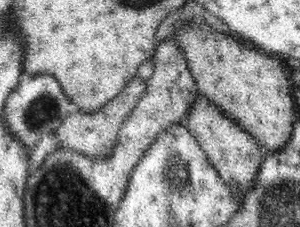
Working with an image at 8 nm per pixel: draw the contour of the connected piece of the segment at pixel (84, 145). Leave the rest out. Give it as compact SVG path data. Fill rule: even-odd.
M135 77L124 85L116 98L113 98L101 109L91 113L74 111L69 114L55 131L59 143L58 147L65 147L81 153L88 163L92 159L103 159L105 156L112 154L117 143L117 132L121 124L129 117L131 110L144 96L145 88L146 81Z

